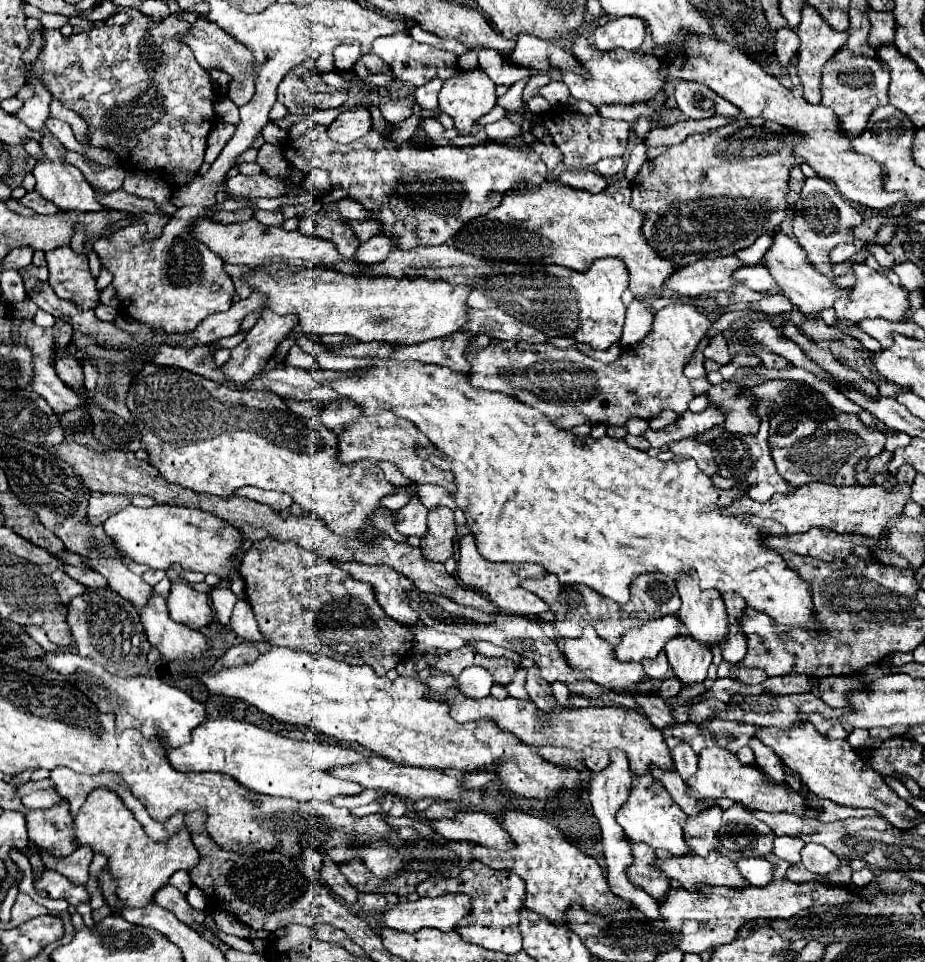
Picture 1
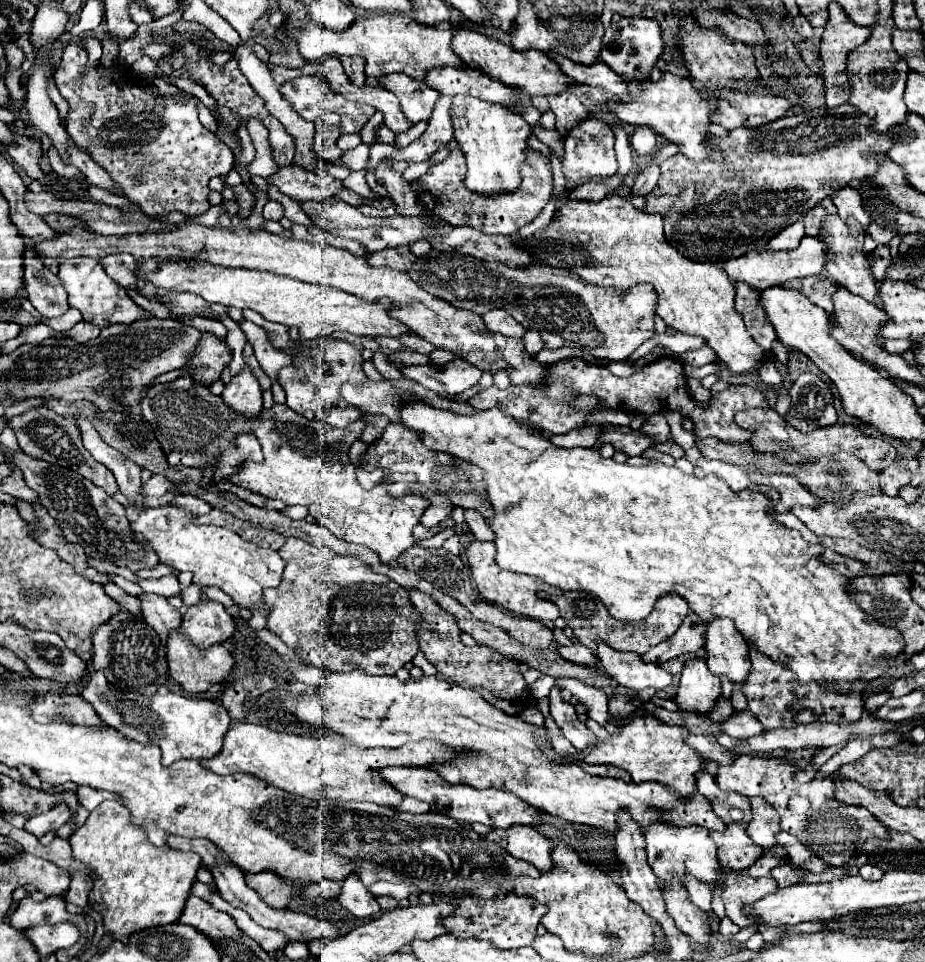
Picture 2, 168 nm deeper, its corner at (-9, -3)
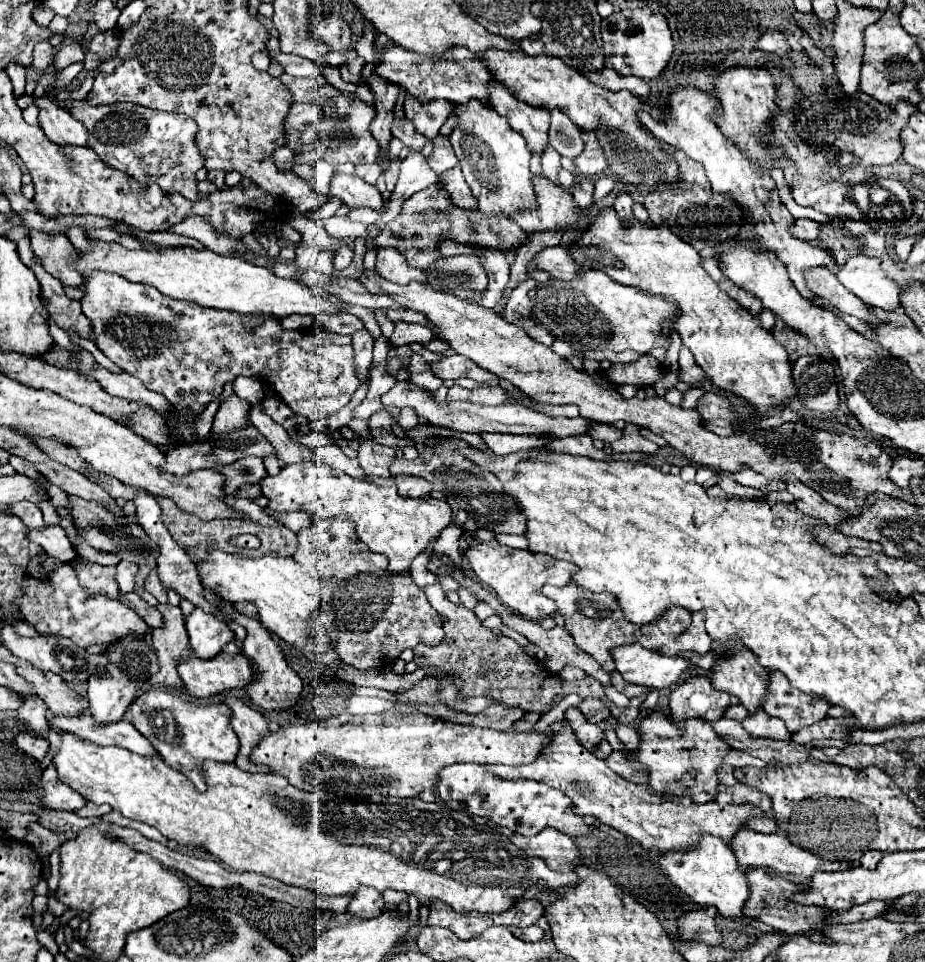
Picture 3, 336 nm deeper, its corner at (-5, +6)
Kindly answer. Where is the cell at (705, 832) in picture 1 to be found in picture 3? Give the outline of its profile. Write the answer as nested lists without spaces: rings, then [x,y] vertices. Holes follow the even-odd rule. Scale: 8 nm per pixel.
[[[740,828],[734,838],[730,840],[730,848],[734,850],[736,854],[736,860],[738,864],[744,864],[744,866],[764,866],[764,868],[770,868],[770,872],[776,872],[776,874],[792,874],[794,878],[810,878],[816,870],[840,870],[840,862],[828,862],[828,860],[822,860],[794,844],[790,844],[790,840],[786,838],[786,834],[778,832],[778,834],[760,834],[760,832],[754,832],[750,828]]]

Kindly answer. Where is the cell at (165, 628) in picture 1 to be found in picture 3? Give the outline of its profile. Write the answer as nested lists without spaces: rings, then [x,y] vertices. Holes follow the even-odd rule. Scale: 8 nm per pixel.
[[[190,652],[188,656],[184,656],[184,658],[178,660],[178,674],[180,674],[180,678],[184,682],[184,688],[186,688],[186,692],[190,696],[208,698],[208,696],[220,694],[224,690],[246,686],[252,680],[252,666],[250,666],[248,658],[242,656],[242,654],[220,652],[218,656],[214,656],[210,660],[202,660],[194,652]]]

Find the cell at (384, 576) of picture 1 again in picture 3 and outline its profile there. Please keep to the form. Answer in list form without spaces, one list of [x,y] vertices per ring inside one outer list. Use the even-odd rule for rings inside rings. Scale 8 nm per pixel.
[[[440,584],[422,588],[432,608],[442,618],[444,638],[438,646],[416,646],[414,648],[414,660],[418,666],[426,668],[438,668],[438,674],[454,674],[454,678],[462,678],[462,692],[466,696],[490,696],[496,702],[502,702],[504,706],[516,706],[526,712],[542,712],[554,696],[562,694],[580,694],[582,698],[588,696],[604,696],[602,684],[594,678],[586,678],[582,682],[564,682],[562,678],[550,674],[546,668],[542,668],[536,660],[532,660],[524,648],[508,638],[508,636],[494,636],[492,630],[484,628],[474,612],[466,610],[460,604],[452,604]]]

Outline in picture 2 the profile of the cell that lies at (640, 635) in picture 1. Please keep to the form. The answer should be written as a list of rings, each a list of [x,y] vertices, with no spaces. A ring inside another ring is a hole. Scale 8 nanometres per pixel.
[[[688,613],[684,623],[680,625],[680,629],[670,639],[666,639],[664,643],[650,647],[642,655],[642,659],[648,663],[664,663],[664,661],[674,659],[674,657],[684,655],[684,653],[696,653],[706,643],[704,633],[706,633],[706,627],[698,619],[698,615]]]

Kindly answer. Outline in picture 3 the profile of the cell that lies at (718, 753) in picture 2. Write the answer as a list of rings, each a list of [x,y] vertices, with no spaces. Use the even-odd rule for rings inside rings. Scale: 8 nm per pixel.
[[[730,748],[730,750],[728,750],[728,756],[724,758],[724,762],[730,764],[730,766],[734,766],[734,768],[746,768],[746,766],[762,768],[762,766],[766,766],[764,760],[754,758],[754,756],[750,756],[750,754],[742,752],[742,750],[736,750],[736,748]]]

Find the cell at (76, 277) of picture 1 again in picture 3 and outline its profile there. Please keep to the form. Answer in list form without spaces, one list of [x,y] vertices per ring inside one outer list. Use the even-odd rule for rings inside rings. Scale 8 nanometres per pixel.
[[[92,272],[80,286],[84,292],[80,304],[84,316],[92,322],[92,332],[96,336],[98,348],[128,374],[142,380],[148,390],[154,390],[168,398],[176,408],[192,408],[202,412],[214,396],[222,392],[226,382],[236,376],[260,374],[276,390],[276,394],[296,412],[306,416],[310,422],[330,418],[334,412],[344,408],[360,380],[354,364],[352,338],[320,330],[314,334],[304,334],[300,330],[284,330],[278,320],[260,318],[258,314],[240,316],[226,310],[194,306],[194,302],[182,302],[160,294],[146,284],[126,282],[126,278],[110,272]]]

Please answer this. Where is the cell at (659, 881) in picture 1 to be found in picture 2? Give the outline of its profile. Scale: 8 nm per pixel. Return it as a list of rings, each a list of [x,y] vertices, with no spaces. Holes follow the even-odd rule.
[[[676,881],[666,883],[664,889],[664,901],[668,915],[676,921],[676,927],[688,935],[698,945],[708,945],[710,941],[710,919],[706,911],[694,907],[694,903],[688,897],[688,891],[678,885]]]

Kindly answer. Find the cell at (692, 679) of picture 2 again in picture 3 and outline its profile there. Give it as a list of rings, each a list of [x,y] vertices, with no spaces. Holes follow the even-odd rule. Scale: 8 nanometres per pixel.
[[[690,676],[684,684],[678,684],[668,700],[674,722],[682,726],[686,718],[704,718],[718,720],[728,708],[730,696],[722,690],[716,690],[708,676]]]

